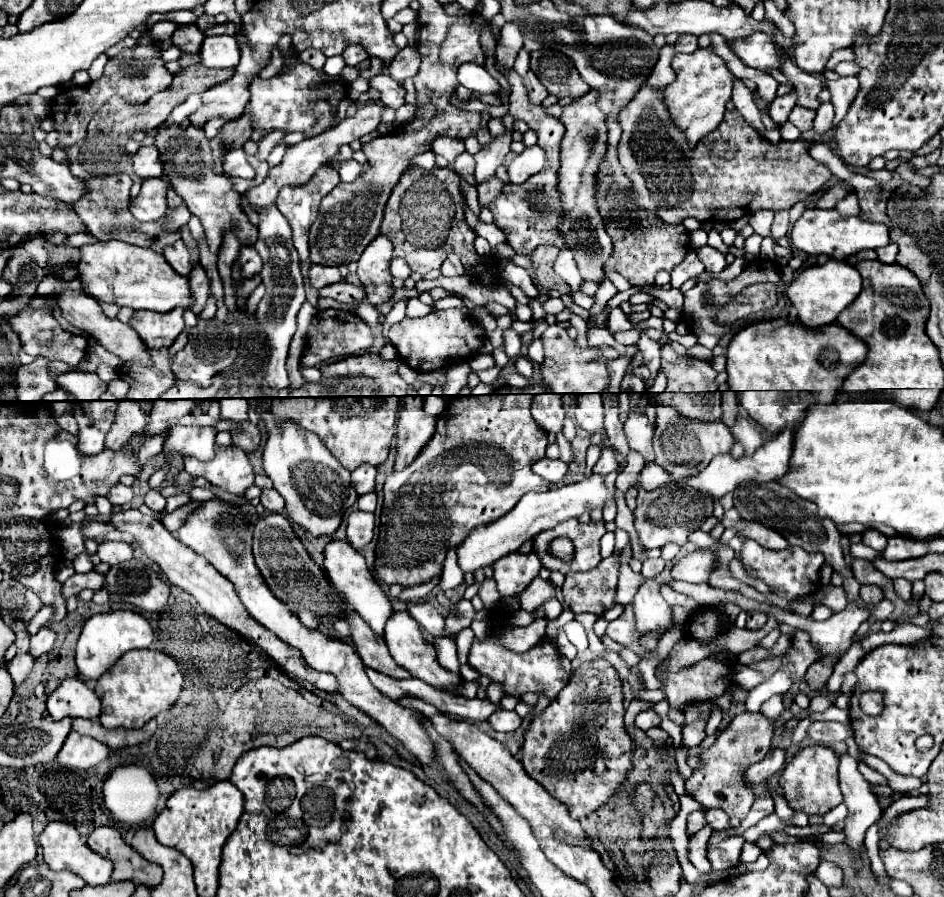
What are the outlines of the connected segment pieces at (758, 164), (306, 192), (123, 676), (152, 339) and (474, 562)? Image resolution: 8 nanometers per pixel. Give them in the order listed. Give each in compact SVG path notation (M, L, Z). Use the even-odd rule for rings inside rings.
M643 86L633 100L619 110L619 124L623 128L619 140L619 162L623 172L629 176L633 190L637 192L635 204L647 210L657 212L657 216L665 224L681 224L687 216L697 218L699 222L717 220L717 222L733 222L741 216L755 214L757 210L789 210L795 202L807 200L813 192L821 190L831 180L831 170L813 160L807 148L813 142L795 140L795 142L779 142L773 146L757 136L757 132L745 122L745 118L735 110L727 112L717 130L713 130L707 138L699 140L697 146L689 146L685 134L675 128L675 122L669 114L669 108L663 102L663 90Z
M323 166L307 184L297 188L281 188L277 196L277 208L287 218L293 230L293 246L299 252L299 260L309 260L309 228L317 220L321 198L339 184L339 174Z
M131 650L119 658L119 664L111 672L105 672L95 686L103 710L99 722L113 728L141 728L159 712L169 710L183 688L183 674L175 660L163 652L155 650Z
M173 308L171 312L139 310L133 314L129 326L141 336L141 340L149 348L171 346L173 340L185 330L183 312L185 308Z
M591 474L591 476L583 478L581 482L551 488L551 490L541 492L541 494L529 492L503 518L499 518L487 526L475 528L465 538L465 542L457 548L457 556L459 556L457 562L459 562L463 572L475 572L477 568L485 568L485 566L493 564L497 558L501 558L503 554L515 552L523 542L531 540L541 530L555 528L559 522L565 522L565 520L573 520L573 518L577 520L583 512L591 512L595 508L603 510L611 498L617 500L617 494L615 492L611 494L611 490L607 490L603 474ZM463 564L465 564L465 568L463 568Z

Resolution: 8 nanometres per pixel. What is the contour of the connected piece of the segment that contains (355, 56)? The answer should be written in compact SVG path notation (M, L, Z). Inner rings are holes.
M351 44L351 48L347 48L341 56L343 56L343 60L345 60L347 66L357 66L361 60L367 58L367 54L363 52L363 48L359 48L357 44Z

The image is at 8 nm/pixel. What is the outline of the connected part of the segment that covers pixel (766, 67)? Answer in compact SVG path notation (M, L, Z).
M755 32L755 36L749 36L747 40L735 40L731 44L735 54L755 70L769 74L771 70L779 70L783 64L779 46L763 32Z

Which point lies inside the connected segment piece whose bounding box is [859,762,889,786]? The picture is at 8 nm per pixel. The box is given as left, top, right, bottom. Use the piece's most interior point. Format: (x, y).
(873, 776)

